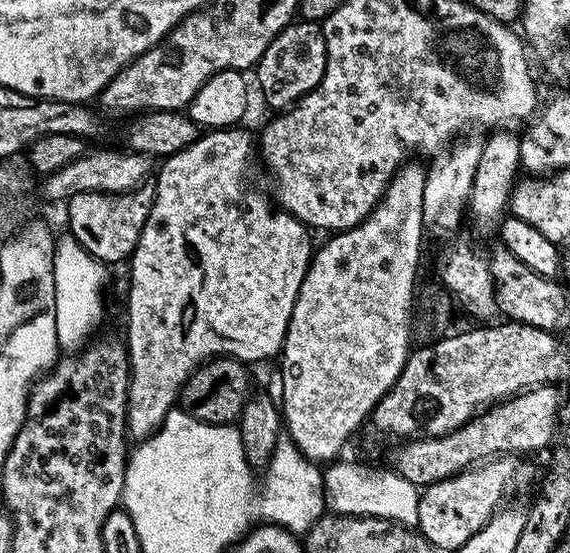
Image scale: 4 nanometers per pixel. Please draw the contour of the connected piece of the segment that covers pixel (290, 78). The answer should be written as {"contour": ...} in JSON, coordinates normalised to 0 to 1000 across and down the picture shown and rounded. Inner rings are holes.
{"contour":[[[518,36],[472,80],[447,121],[447,134],[467,184],[489,203],[521,188],[561,152],[574,112],[565,45],[558,38]]]}

